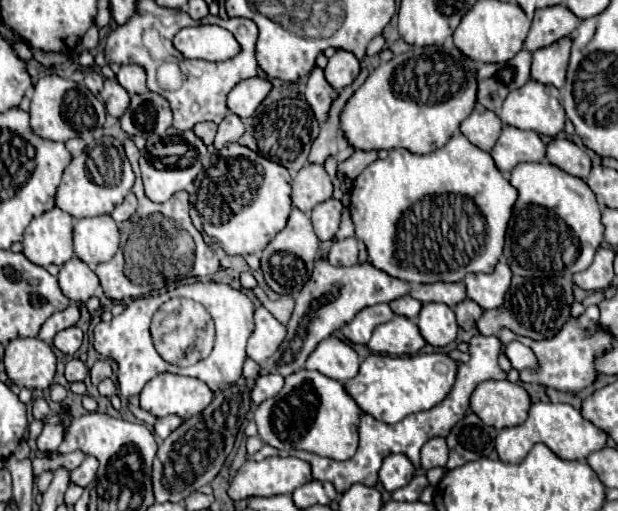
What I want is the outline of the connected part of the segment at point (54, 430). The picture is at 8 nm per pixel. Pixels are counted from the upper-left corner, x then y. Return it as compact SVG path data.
M58 413L48 417L48 421L44 423L44 431L38 437L40 451L56 451L58 449L58 445L62 443L62 433L64 433L62 425L64 425L64 421Z

